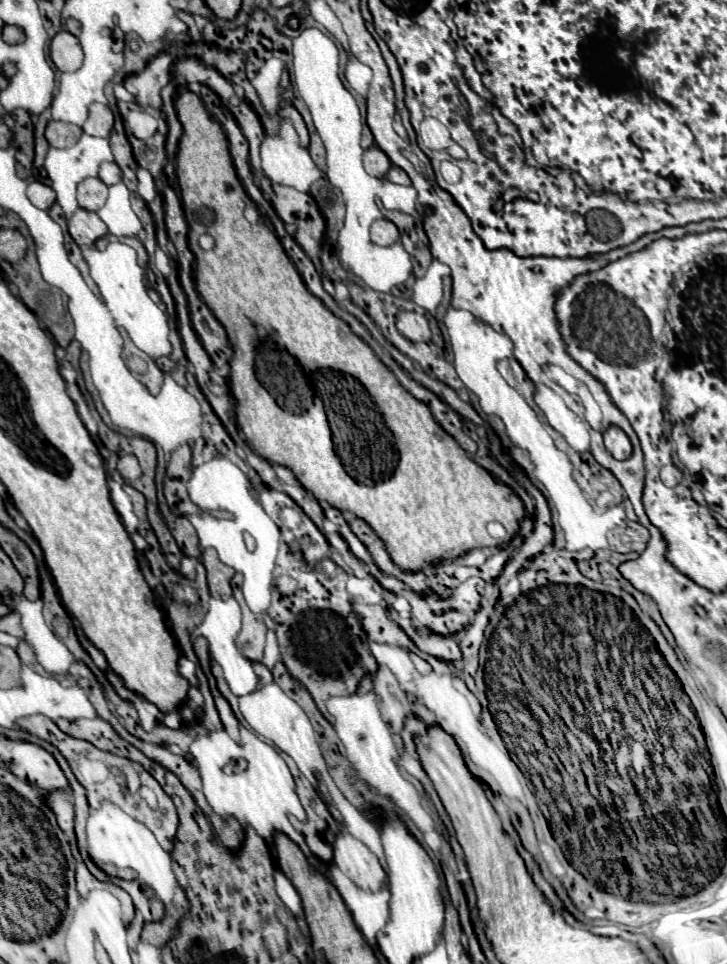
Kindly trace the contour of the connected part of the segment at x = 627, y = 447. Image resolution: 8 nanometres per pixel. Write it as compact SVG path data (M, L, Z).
M608 427L604 431L604 445L616 459L628 459L632 455L632 443L620 427Z

